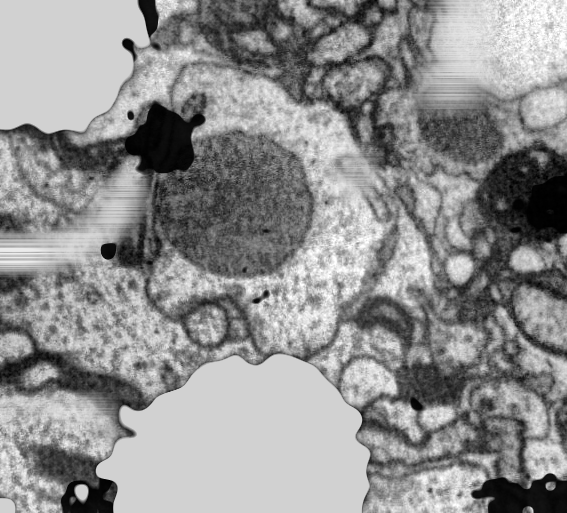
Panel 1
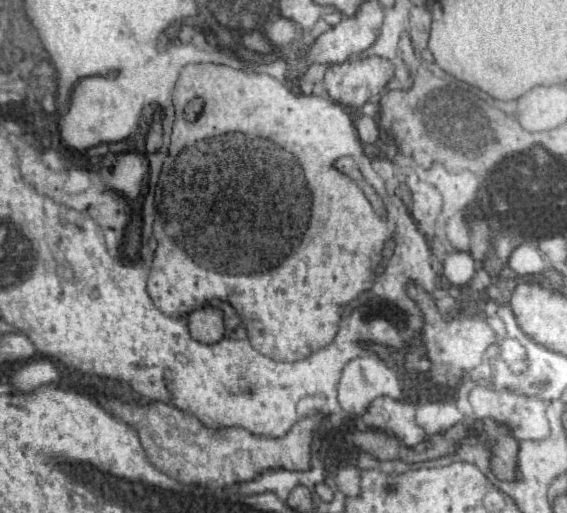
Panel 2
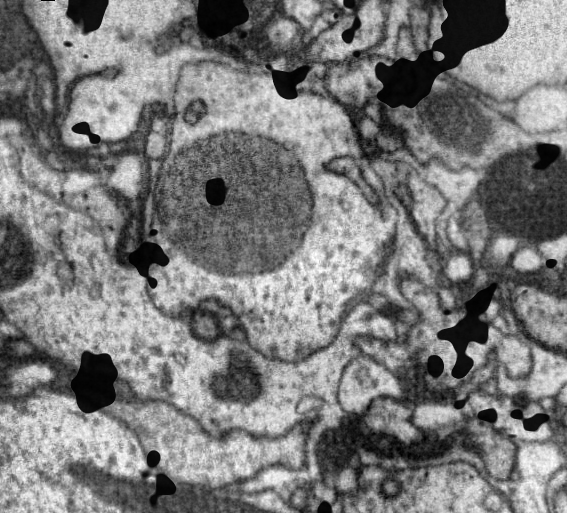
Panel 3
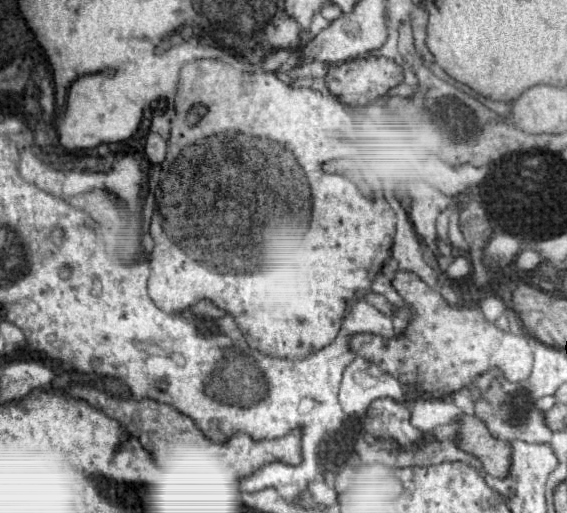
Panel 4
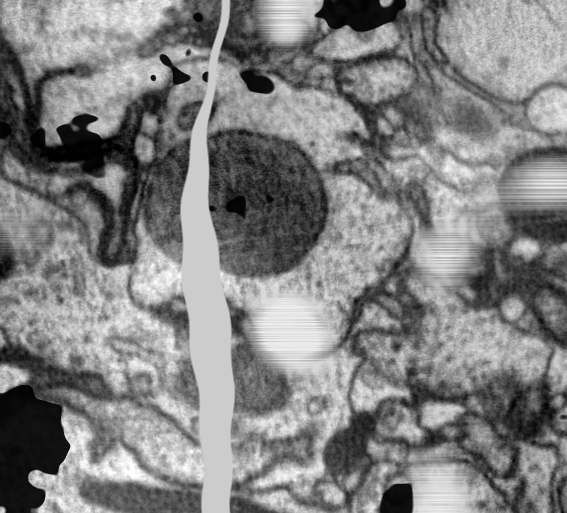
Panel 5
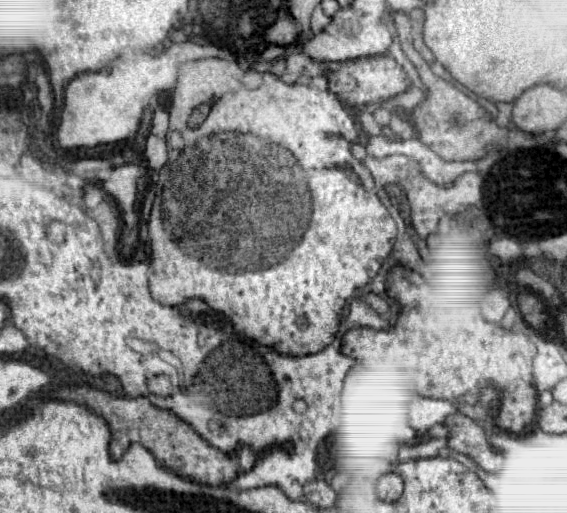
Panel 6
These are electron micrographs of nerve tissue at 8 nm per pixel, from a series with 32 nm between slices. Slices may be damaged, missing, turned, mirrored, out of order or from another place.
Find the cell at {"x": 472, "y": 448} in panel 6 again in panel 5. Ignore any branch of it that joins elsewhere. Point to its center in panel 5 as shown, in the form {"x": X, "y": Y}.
{"x": 478, "y": 436}

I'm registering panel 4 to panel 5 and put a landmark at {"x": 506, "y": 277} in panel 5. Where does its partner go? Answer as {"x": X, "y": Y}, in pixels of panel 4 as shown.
{"x": 485, "y": 276}

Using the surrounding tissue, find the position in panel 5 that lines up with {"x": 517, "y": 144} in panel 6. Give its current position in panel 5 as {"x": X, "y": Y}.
{"x": 534, "y": 145}

